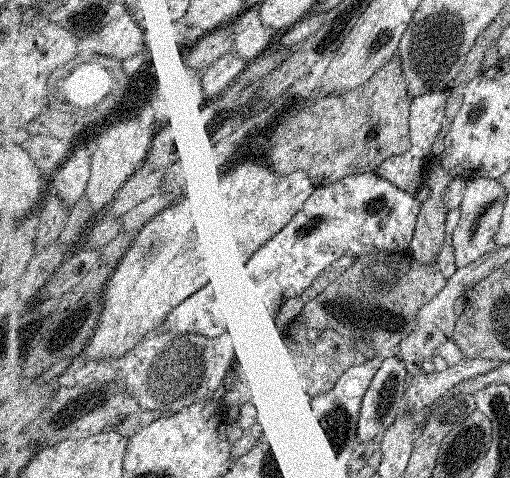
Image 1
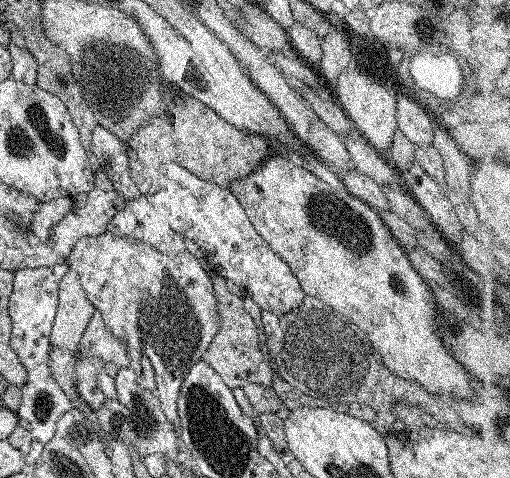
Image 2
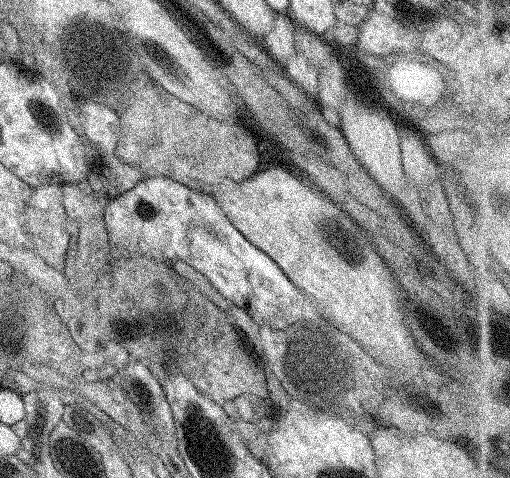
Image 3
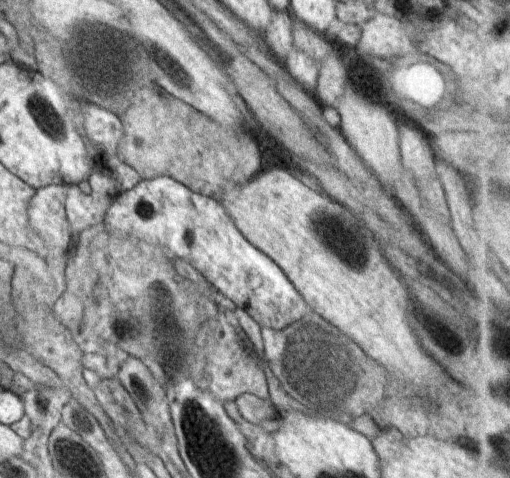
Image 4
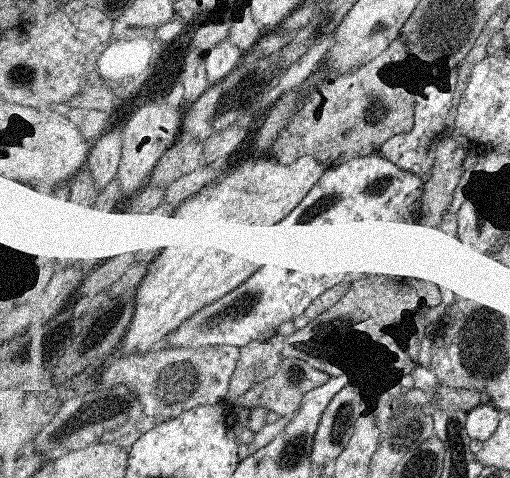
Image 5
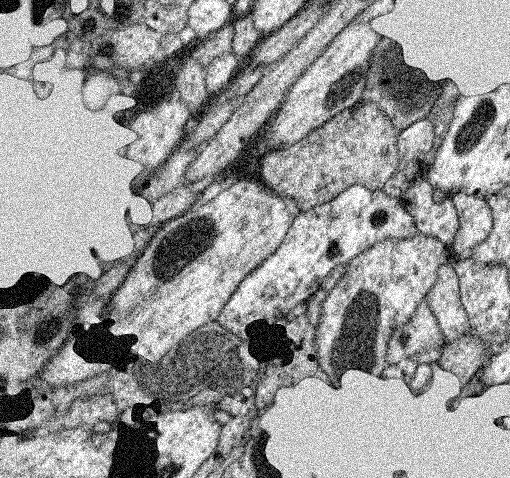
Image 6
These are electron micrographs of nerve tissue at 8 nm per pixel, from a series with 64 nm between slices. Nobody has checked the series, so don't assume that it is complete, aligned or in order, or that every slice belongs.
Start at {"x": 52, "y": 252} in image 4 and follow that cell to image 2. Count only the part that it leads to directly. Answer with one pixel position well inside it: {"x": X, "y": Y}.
{"x": 49, "y": 214}

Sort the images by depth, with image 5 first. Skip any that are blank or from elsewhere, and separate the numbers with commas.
5, 1, 3, 4, 6, 2

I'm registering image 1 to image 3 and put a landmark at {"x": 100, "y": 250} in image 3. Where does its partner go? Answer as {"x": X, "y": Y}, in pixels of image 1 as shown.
{"x": 421, "y": 246}

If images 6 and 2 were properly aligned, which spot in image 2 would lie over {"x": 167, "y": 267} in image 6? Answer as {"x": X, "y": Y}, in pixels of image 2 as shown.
{"x": 358, "y": 244}

